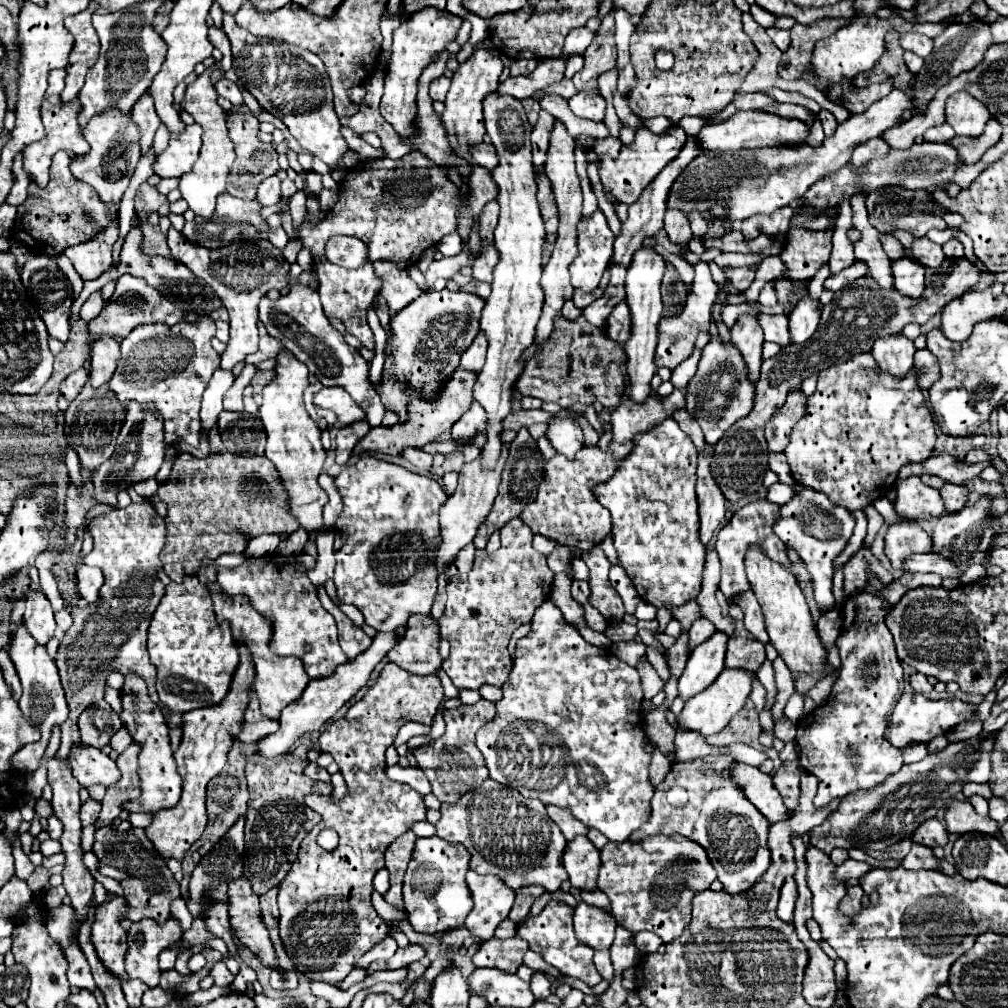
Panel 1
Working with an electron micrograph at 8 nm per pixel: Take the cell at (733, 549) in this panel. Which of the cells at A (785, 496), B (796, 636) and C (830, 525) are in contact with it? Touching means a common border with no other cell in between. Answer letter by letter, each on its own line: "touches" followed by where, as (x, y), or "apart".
A: touches (772, 501)
B: touches (768, 557)
C: touches (774, 530)

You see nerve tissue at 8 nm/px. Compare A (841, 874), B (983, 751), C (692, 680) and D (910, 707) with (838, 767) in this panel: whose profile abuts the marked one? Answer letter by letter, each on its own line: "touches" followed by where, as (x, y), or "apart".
A: apart
B: touches (876, 784)
C: apart
D: touches (888, 724)

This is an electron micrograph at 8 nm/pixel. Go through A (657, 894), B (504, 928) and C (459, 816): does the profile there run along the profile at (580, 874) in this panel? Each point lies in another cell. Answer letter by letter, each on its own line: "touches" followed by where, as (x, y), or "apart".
A: touches (598, 869)
B: apart
C: touches (562, 861)

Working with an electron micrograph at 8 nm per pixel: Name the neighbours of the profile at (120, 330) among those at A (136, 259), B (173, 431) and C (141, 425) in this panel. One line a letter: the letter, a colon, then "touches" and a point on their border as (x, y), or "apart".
A: touches (139, 277)
B: touches (152, 323)
C: apart

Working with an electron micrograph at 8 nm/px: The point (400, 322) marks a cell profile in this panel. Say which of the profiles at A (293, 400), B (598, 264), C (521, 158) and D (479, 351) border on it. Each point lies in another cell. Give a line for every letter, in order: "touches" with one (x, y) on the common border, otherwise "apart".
A: apart
B: apart
C: touches (481, 314)
D: touches (466, 349)

